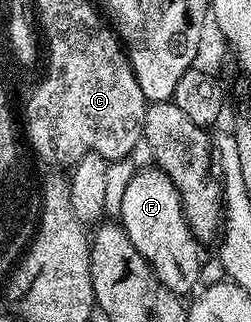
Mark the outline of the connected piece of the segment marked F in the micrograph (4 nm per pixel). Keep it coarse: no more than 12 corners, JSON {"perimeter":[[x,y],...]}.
{"perimeter":[[162,169],[136,171],[117,220],[173,295],[199,284],[201,244]]}

